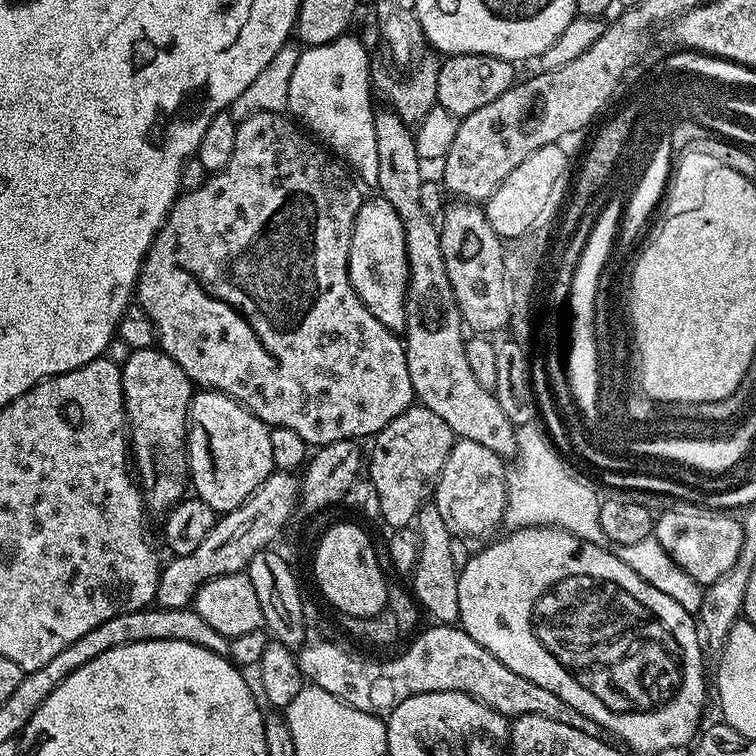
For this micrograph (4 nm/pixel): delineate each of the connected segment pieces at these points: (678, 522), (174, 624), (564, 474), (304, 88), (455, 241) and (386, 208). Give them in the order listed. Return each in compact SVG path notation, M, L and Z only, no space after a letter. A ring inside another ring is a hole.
M672 506L669 512L664 512L655 517L654 535L658 542L662 542L662 550L690 574L701 586L713 584L722 574L736 562L738 554L742 554L743 523L736 520L735 515L725 514L720 510L684 510L679 512L676 506Z
M149 606L133 612L121 610L116 616L106 618L106 622L94 626L94 630L90 630L85 636L78 638L78 642L70 642L70 646L66 650L62 650L62 654L54 654L54 658L50 658L50 662L46 662L46 666L25 674L22 682L18 682L18 690L22 692L22 706L37 711L38 706L42 706L42 702L46 702L46 698L50 698L50 694L54 694L54 690L58 690L60 683L66 678L70 678L70 674L74 674L74 670L78 670L78 666L86 666L86 662L90 662L90 658L98 658L98 654L106 654L106 650L110 650L114 646L126 646L134 642L150 642L151 640L194 642L194 646L202 646L206 650L217 652L220 656L228 656L230 643L229 637L218 634L218 630L214 630L214 626L208 625L203 620L202 614L198 614L195 607L192 606L187 608ZM30 682L34 682L32 690L28 688Z
M539 423L516 428L516 465L507 469L508 501L503 523L512 528L561 528L586 542L604 544L606 537L600 521L598 495L588 480L583 480L556 448L549 433Z
M345 34L328 43L320 42L317 48L307 49L305 47L301 51L298 64L294 68L293 77L290 78L289 82L287 111L309 133L316 132L312 133L315 139L333 157L343 161L365 185L368 183L369 186L372 186L375 185L378 178L378 144L375 136L374 107L372 108L372 102L374 102L373 86L369 79L370 52L364 49L364 44L358 37L352 35Z
M452 202L443 209L439 234L442 259L453 287L463 323L476 334L493 334L508 324L510 301L505 293L502 266L502 237L490 226L483 207L476 202Z
M383 198L375 199L365 199L356 215L350 238L348 273L366 310L370 310L370 314L374 314L374 318L378 318L382 326L399 333L405 327L404 298L408 286L406 235L403 233L402 220L390 202Z

